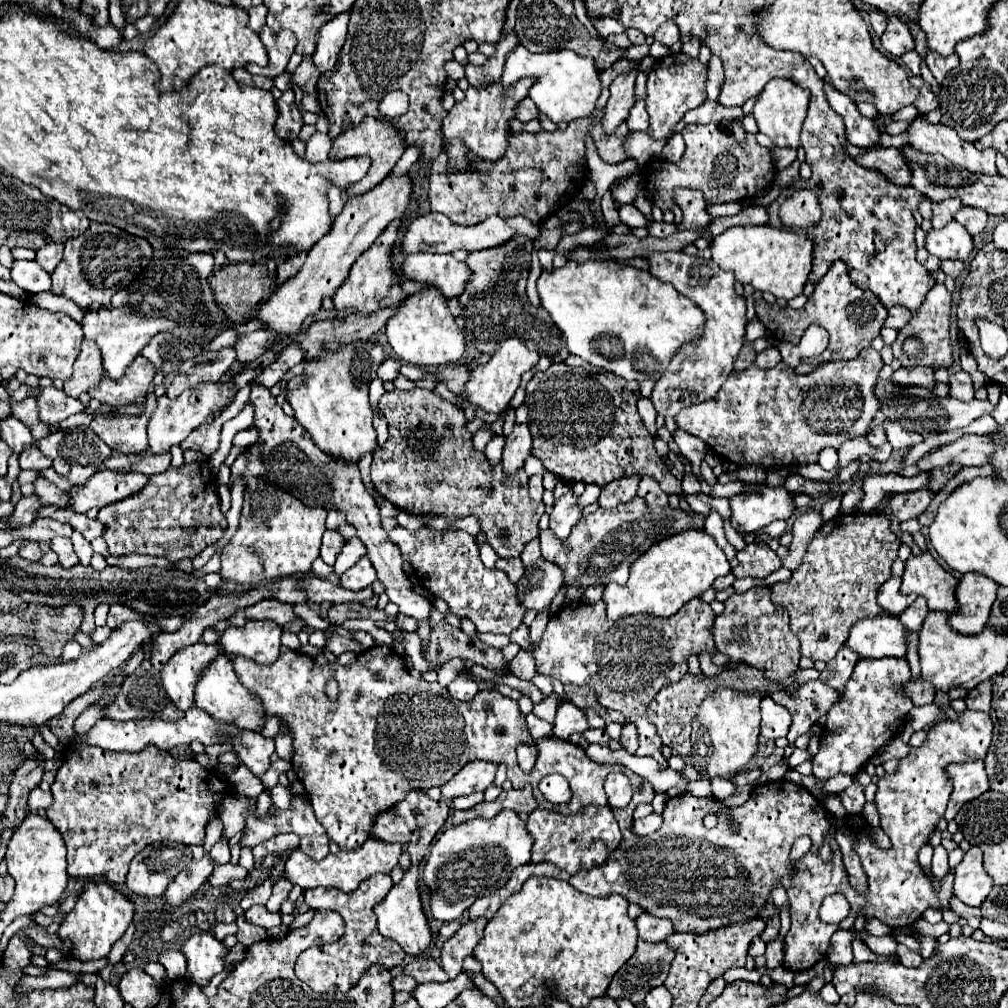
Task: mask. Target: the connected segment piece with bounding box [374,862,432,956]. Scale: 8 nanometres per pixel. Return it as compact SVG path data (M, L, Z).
M420 862L412 864L410 870L400 880L400 884L396 884L388 892L384 902L380 902L374 908L374 914L378 916L378 932L382 936L398 942L408 956L420 956L430 946L430 942L432 942L432 928L430 928L428 916L424 914L424 908L422 908L418 880L420 880Z

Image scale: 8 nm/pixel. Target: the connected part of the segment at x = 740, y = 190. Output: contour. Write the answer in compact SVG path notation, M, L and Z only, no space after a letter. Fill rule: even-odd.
M686 124L684 142L686 152L680 162L658 162L646 174L646 186L654 196L654 204L660 210L674 208L674 224L682 222L682 212L674 204L672 194L676 186L686 186L704 192L706 204L724 204L724 202L740 202L756 196L760 190L772 186L776 170L770 158L770 150L760 146L752 134L746 134L744 142L738 142L732 132L722 128L720 124Z

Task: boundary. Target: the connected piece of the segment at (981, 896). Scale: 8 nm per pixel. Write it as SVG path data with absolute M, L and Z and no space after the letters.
M972 846L954 868L954 894L968 906L980 906L992 890L992 880L982 866L982 850Z

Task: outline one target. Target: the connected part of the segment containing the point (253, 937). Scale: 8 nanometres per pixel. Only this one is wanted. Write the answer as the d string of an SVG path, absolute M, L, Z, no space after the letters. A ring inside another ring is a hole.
M238 916L236 924L238 924L238 934L236 934L236 936L238 936L238 942L240 942L240 944L250 946L250 944L254 944L254 942L266 940L266 930L260 928L260 926L250 924L244 916Z

